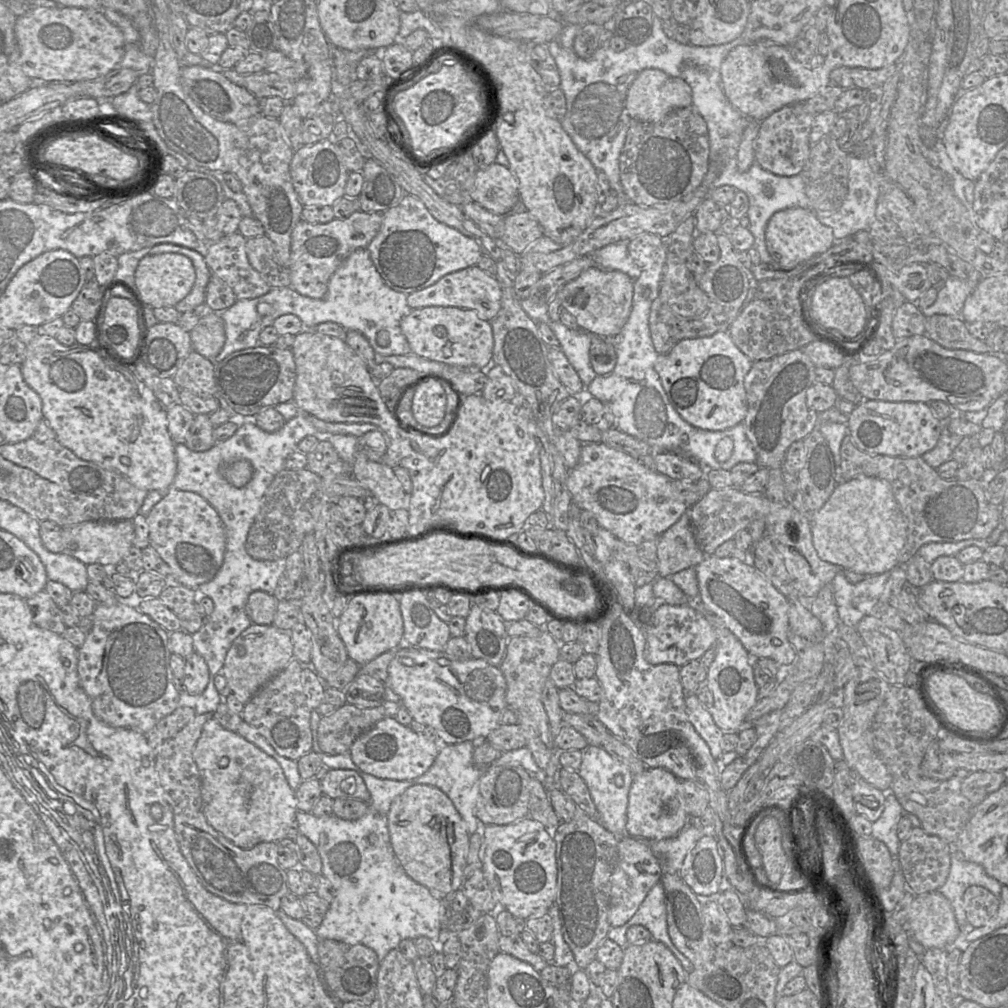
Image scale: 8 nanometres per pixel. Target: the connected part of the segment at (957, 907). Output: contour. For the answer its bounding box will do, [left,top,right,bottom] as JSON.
[938,846,1002,932]

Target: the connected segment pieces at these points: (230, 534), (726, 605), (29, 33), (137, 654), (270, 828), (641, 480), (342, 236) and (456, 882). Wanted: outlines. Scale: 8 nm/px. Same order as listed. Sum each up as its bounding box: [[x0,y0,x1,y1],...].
[[172,414,318,714],[695,555,796,665],[14,6,125,83],[77,600,180,733],[193,719,297,849],[567,443,688,544],[289,211,382,299],[387,784,470,900]]

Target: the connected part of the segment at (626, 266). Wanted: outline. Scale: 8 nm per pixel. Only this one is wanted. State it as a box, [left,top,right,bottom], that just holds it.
[591,240,640,281]

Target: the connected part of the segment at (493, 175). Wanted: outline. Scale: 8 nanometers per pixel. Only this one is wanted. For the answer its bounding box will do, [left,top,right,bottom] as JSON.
[469,162,520,216]

